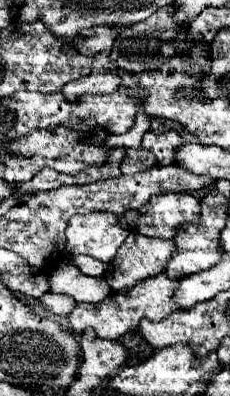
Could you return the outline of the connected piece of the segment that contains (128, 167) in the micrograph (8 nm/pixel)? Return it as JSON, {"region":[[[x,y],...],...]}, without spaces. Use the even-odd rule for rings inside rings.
{"region":[[[126,149],[126,153],[128,153],[128,157],[120,165],[120,171],[124,175],[132,175],[132,173],[138,173],[142,169],[156,165],[156,159],[152,157],[152,153],[144,151],[144,149]]]}

